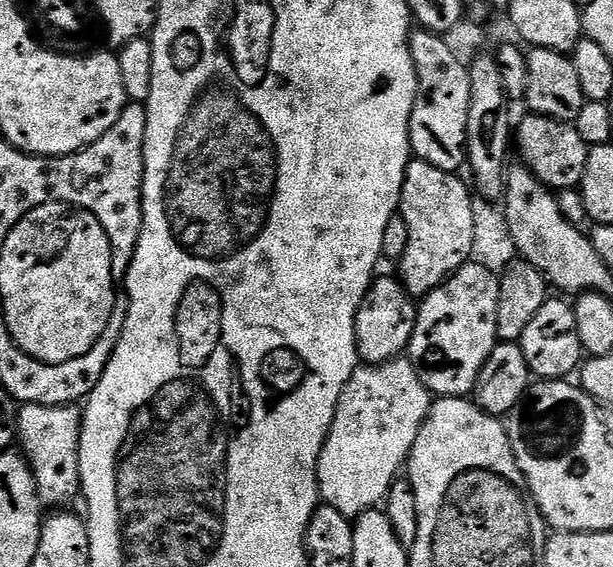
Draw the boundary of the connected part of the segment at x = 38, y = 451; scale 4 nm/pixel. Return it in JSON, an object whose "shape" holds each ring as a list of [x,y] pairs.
{"shape":[[[74,404],[59,406],[26,405],[19,410],[19,439],[21,452],[31,462],[39,499],[44,506],[63,507],[66,501],[78,498],[79,432],[83,426],[80,410]]]}

